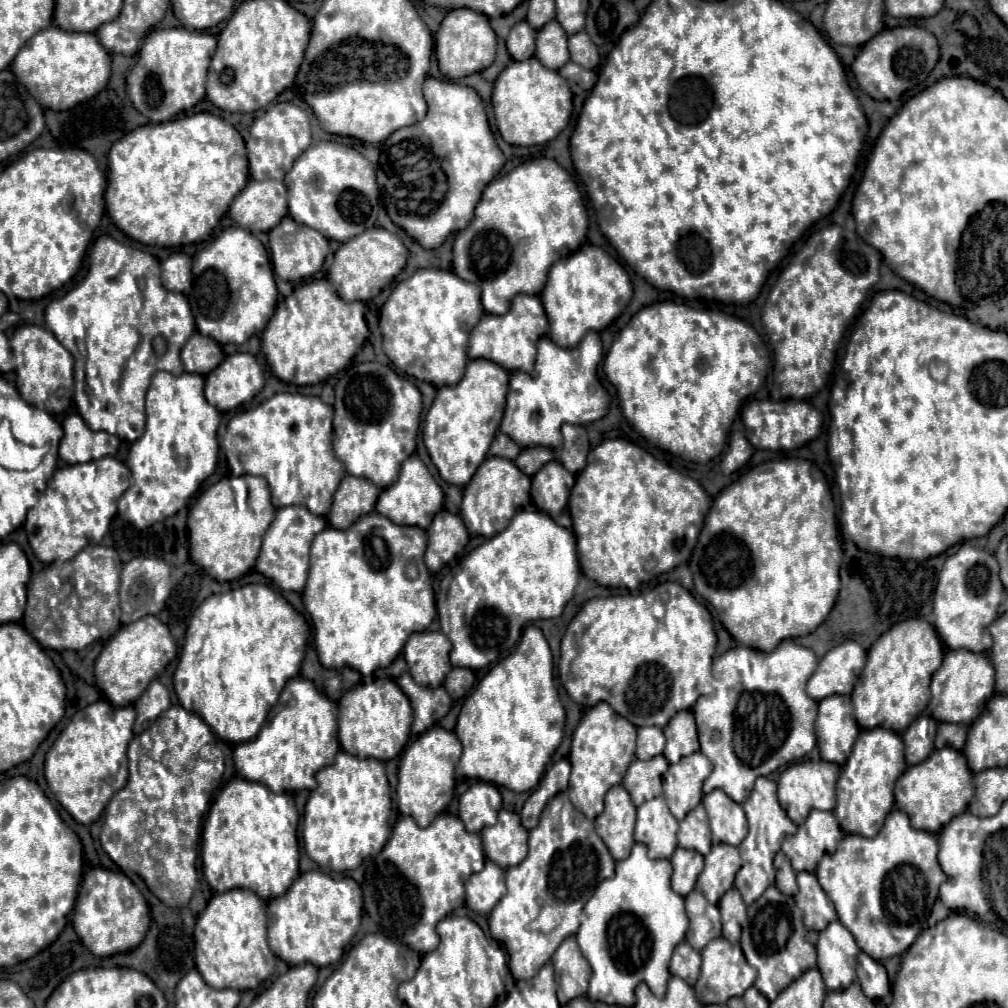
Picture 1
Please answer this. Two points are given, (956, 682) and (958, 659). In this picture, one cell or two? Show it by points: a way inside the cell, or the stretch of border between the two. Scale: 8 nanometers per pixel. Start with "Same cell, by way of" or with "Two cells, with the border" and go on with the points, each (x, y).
Same cell, by way of (955, 677)

